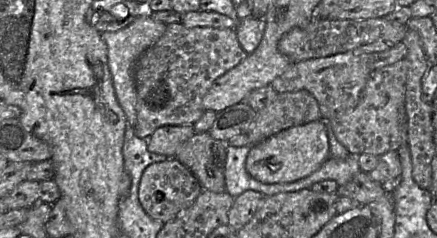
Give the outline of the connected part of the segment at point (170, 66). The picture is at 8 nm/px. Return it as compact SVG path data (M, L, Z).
M181 22L166 24L166 26L164 34L139 56L134 66L137 121L133 129L141 139L149 139L161 126L194 125L205 112L202 100L213 82L248 56L238 41L235 28L187 28Z

